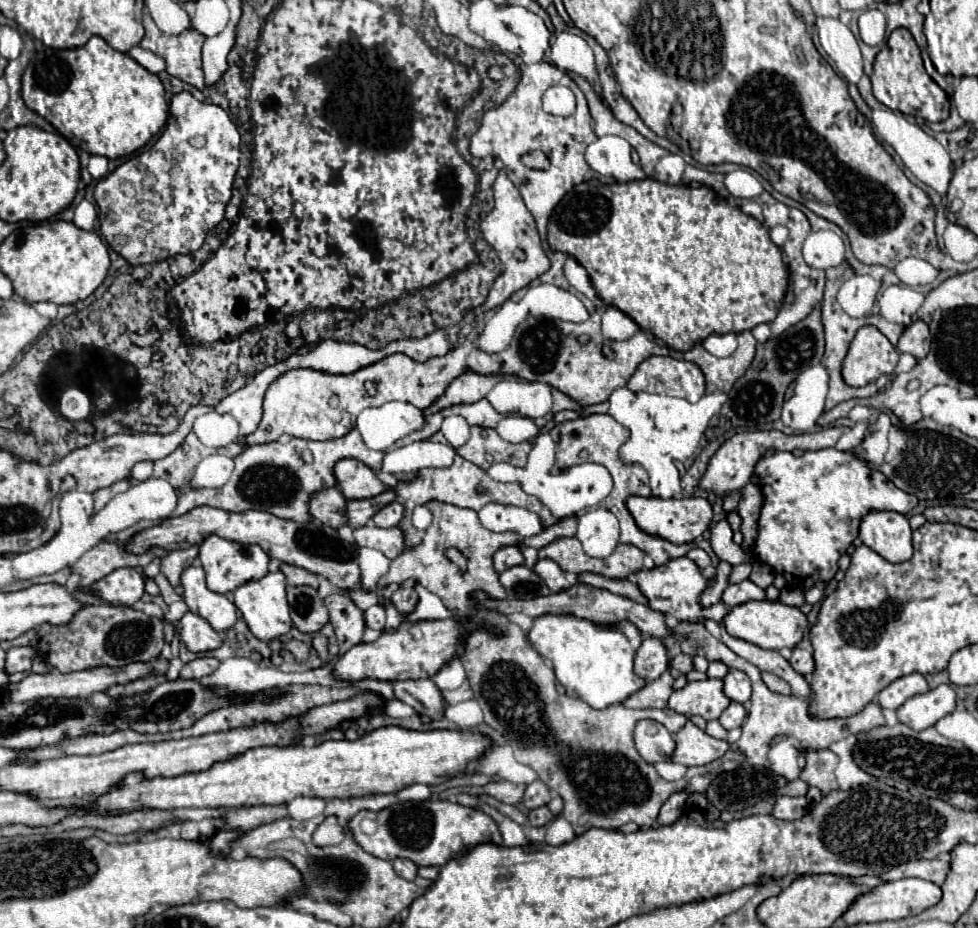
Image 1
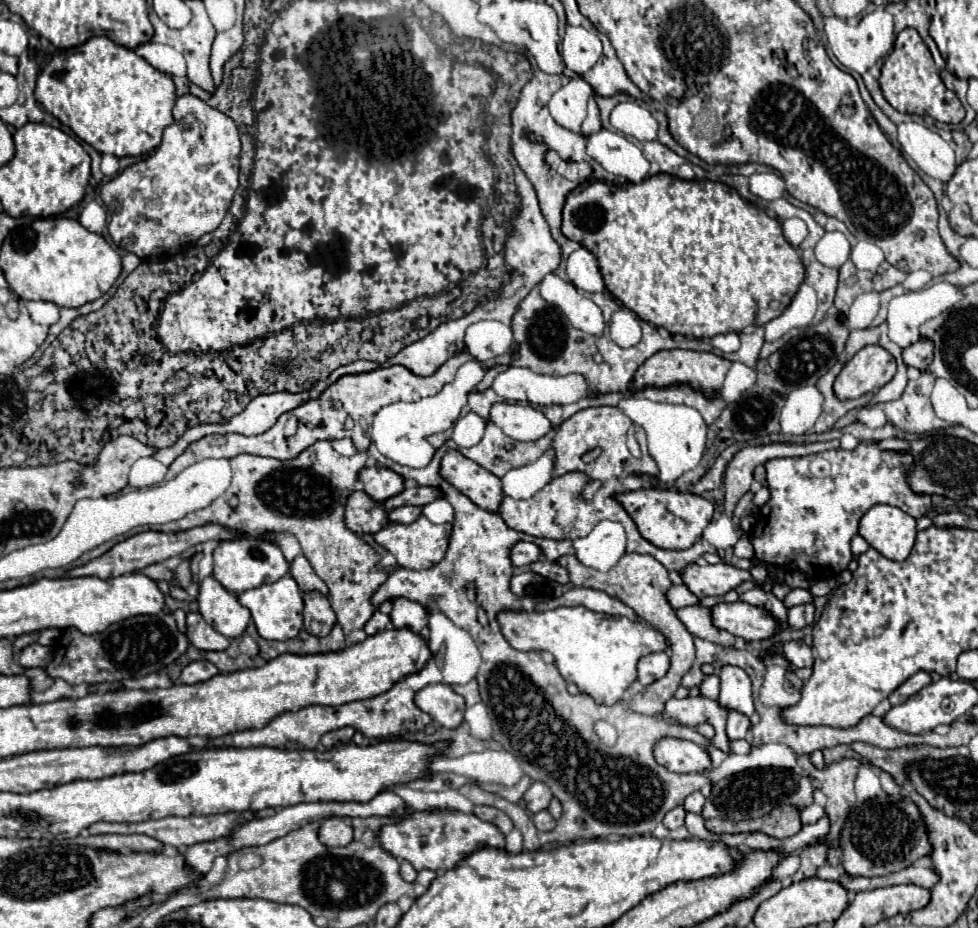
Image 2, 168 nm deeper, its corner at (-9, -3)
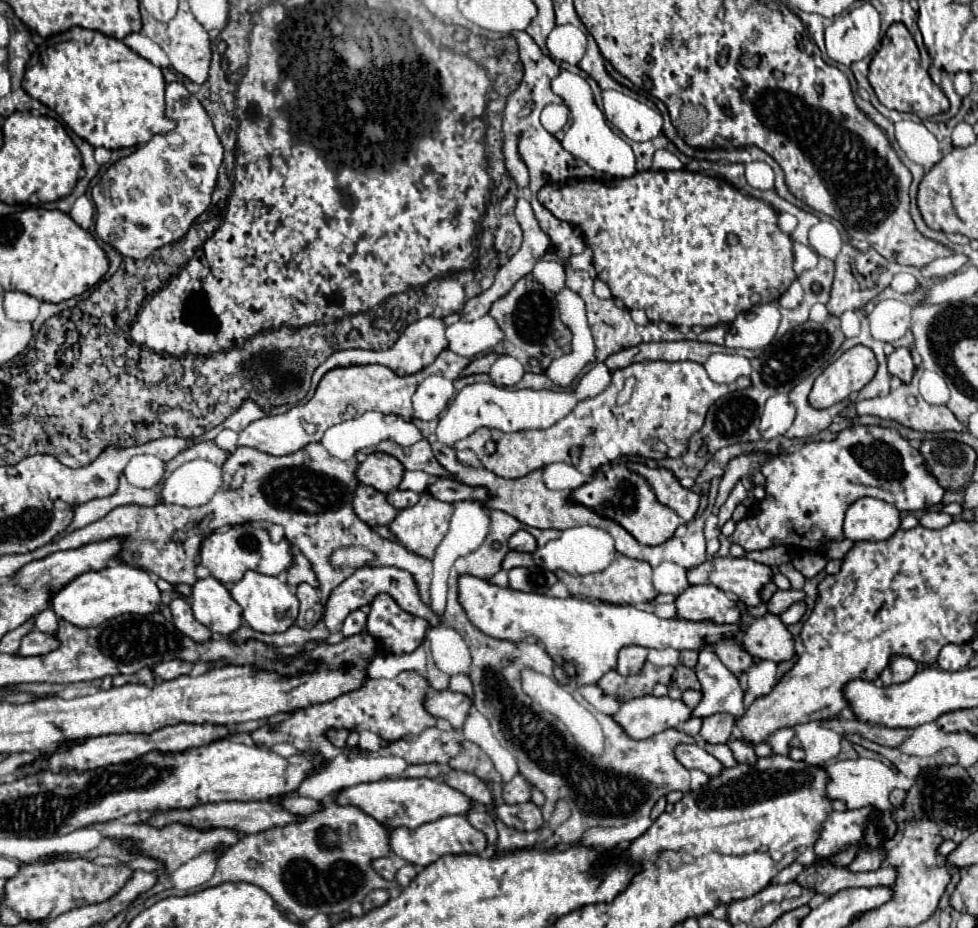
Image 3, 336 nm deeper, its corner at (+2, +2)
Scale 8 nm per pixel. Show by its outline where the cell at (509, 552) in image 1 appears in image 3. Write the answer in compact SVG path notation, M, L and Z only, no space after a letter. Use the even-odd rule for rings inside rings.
M517 531L511 539L509 539L509 549L513 551L525 551L525 553L533 553L537 549L535 545L535 537L527 531Z

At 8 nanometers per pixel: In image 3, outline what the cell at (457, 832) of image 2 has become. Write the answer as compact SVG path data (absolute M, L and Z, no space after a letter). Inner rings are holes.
M449 815L449 817L441 817L437 821L425 823L417 829L407 829L407 827L397 827L393 829L391 837L389 837L389 847L395 855L399 855L401 859L405 859L407 863L413 865L421 865L427 867L433 861L437 861L441 855L449 855L449 853L481 853L487 847L487 839L481 831L477 831L465 815Z

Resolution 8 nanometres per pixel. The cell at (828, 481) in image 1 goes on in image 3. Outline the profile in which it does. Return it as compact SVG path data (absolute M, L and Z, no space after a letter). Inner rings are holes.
M853 425L843 429L835 441L819 441L819 443L807 443L801 449L779 455L761 465L761 473L765 475L765 499L757 503L757 509L753 509L743 521L737 523L735 533L729 537L731 543L741 545L745 551L755 549L769 549L777 545L785 545L791 551L811 551L821 553L823 545L829 541L843 541L843 517L851 503L855 503L861 497L875 497L881 501L887 501L895 505L899 511L919 511L929 505L937 505L943 499L945 489L939 487L939 483L927 473L923 459L917 449L913 449L907 439L903 439L895 429L883 429L883 427L867 427L867 425ZM877 469L891 469L891 477L879 475Z

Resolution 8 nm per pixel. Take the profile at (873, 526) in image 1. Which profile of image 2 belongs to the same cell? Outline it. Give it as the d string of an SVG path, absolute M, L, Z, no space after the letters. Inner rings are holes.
M888 504L872 506L860 520L858 534L890 560L906 560L916 538L916 520Z

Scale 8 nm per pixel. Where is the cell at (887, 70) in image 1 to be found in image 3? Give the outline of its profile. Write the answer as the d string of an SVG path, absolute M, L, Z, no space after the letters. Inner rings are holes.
M893 23L883 41L881 49L873 57L869 65L869 75L867 75L871 87L875 89L875 95L879 101L895 111L911 111L911 113L925 113L925 115L939 115L949 109L949 99L945 93L933 83L929 73L921 67L921 55L915 45L915 39L901 27L901 23Z

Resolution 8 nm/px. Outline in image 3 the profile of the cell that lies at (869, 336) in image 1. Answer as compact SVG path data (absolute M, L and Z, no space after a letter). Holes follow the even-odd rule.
M855 345L815 379L809 403L817 409L831 407L837 401L847 399L851 393L861 391L875 377L875 371L875 353L865 345Z

